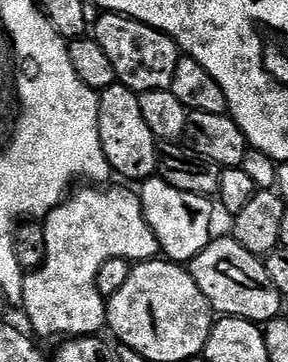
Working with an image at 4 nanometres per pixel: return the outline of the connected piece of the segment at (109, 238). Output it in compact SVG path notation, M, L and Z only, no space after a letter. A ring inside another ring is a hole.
M98 186L79 188L82 189L78 193L75 191L45 216L47 256L39 268L25 273L22 282L20 308L26 311L35 337L77 338L101 333L108 321L107 301L96 290L100 266L112 258L131 262L152 260L160 252L156 234L152 234L144 218L142 198L137 191L110 187L103 190Z

